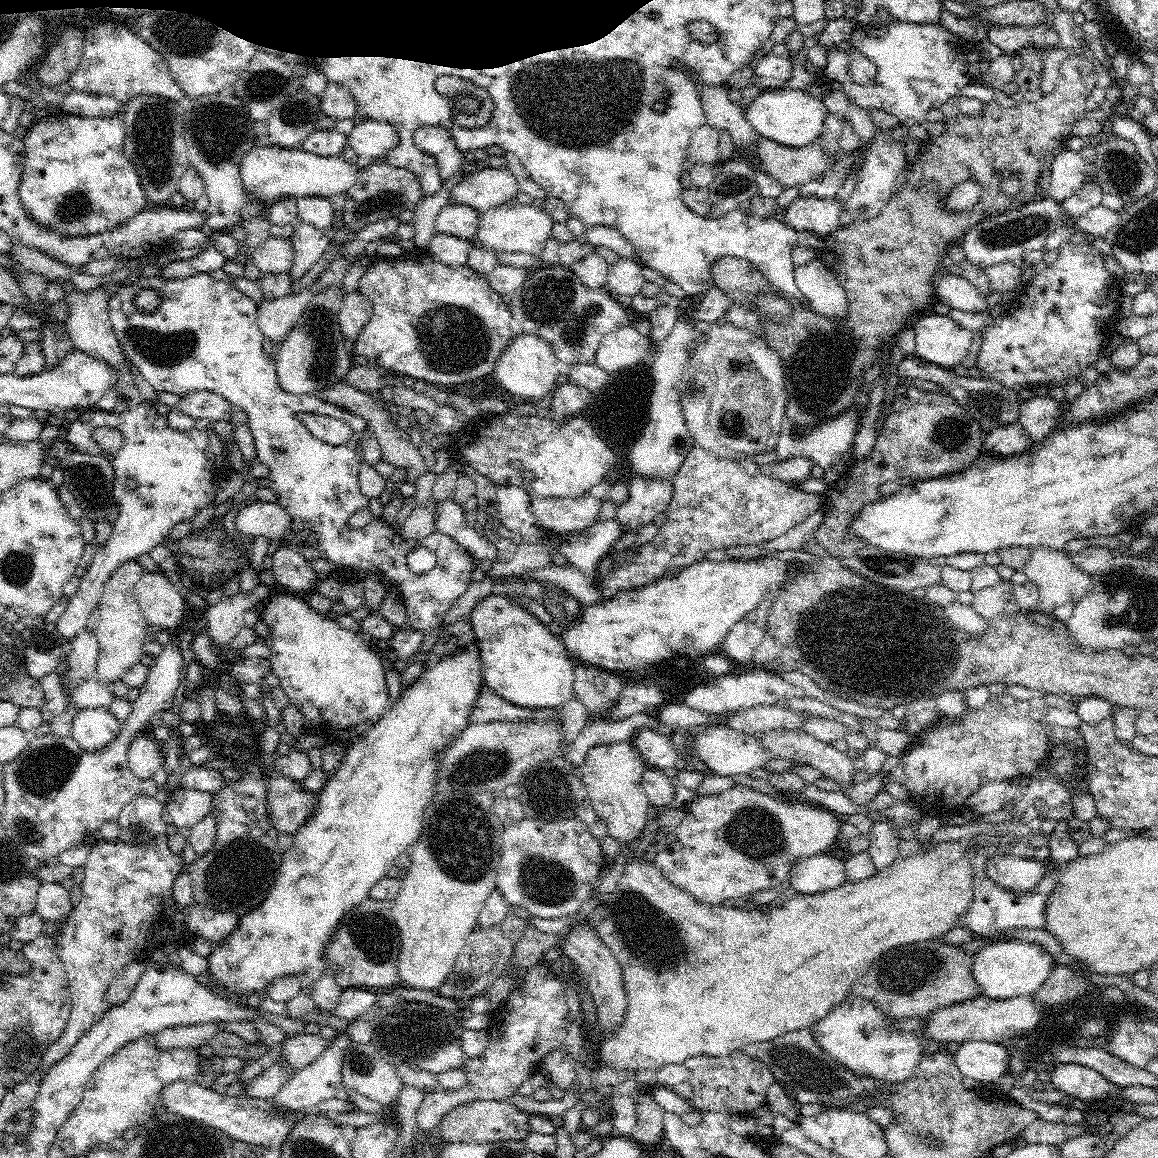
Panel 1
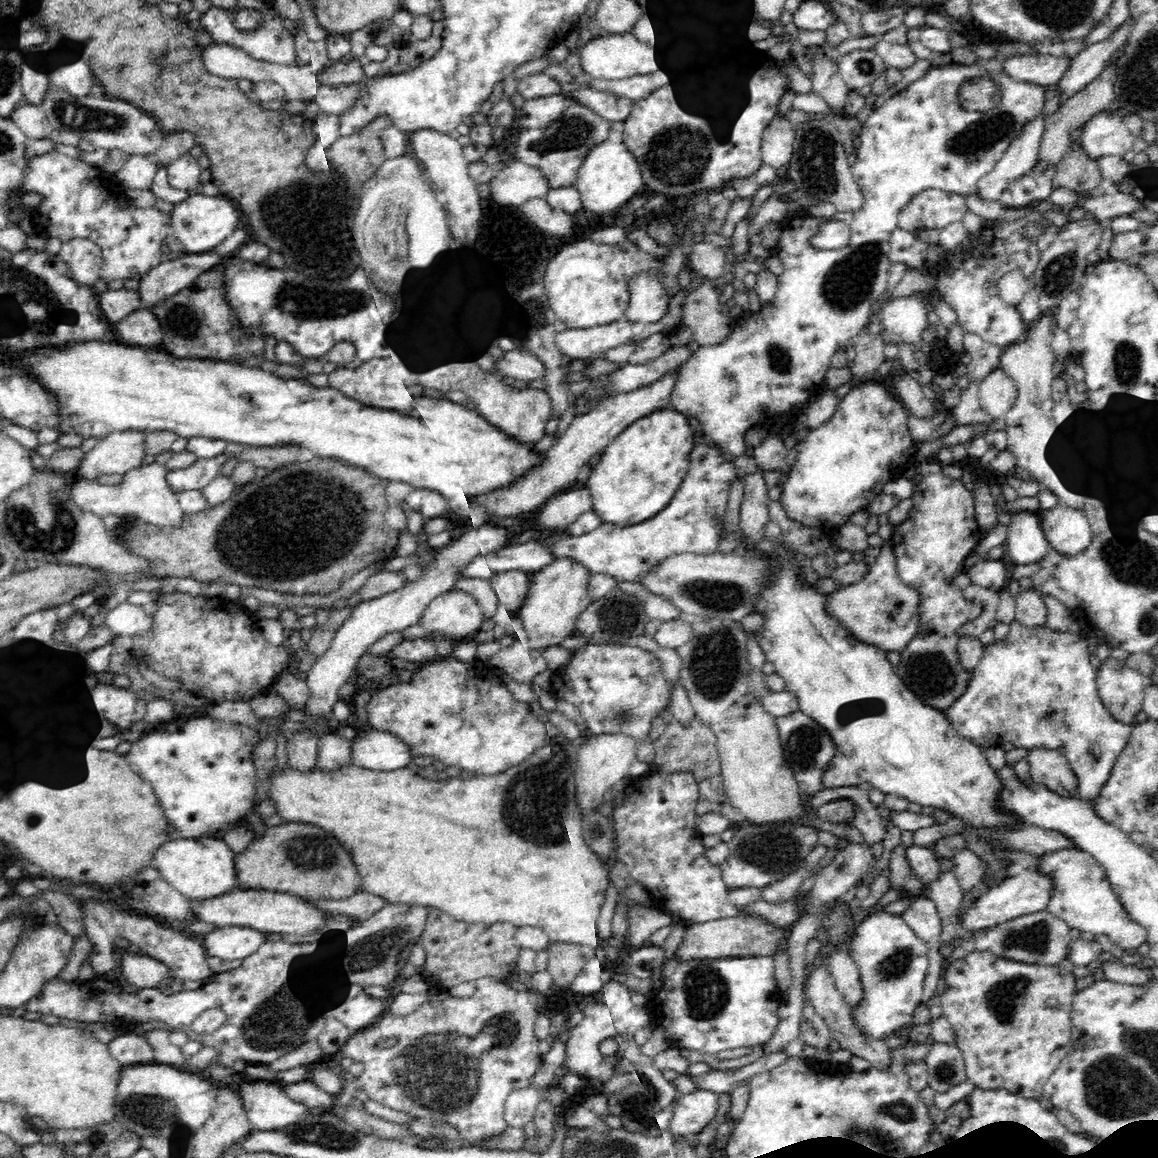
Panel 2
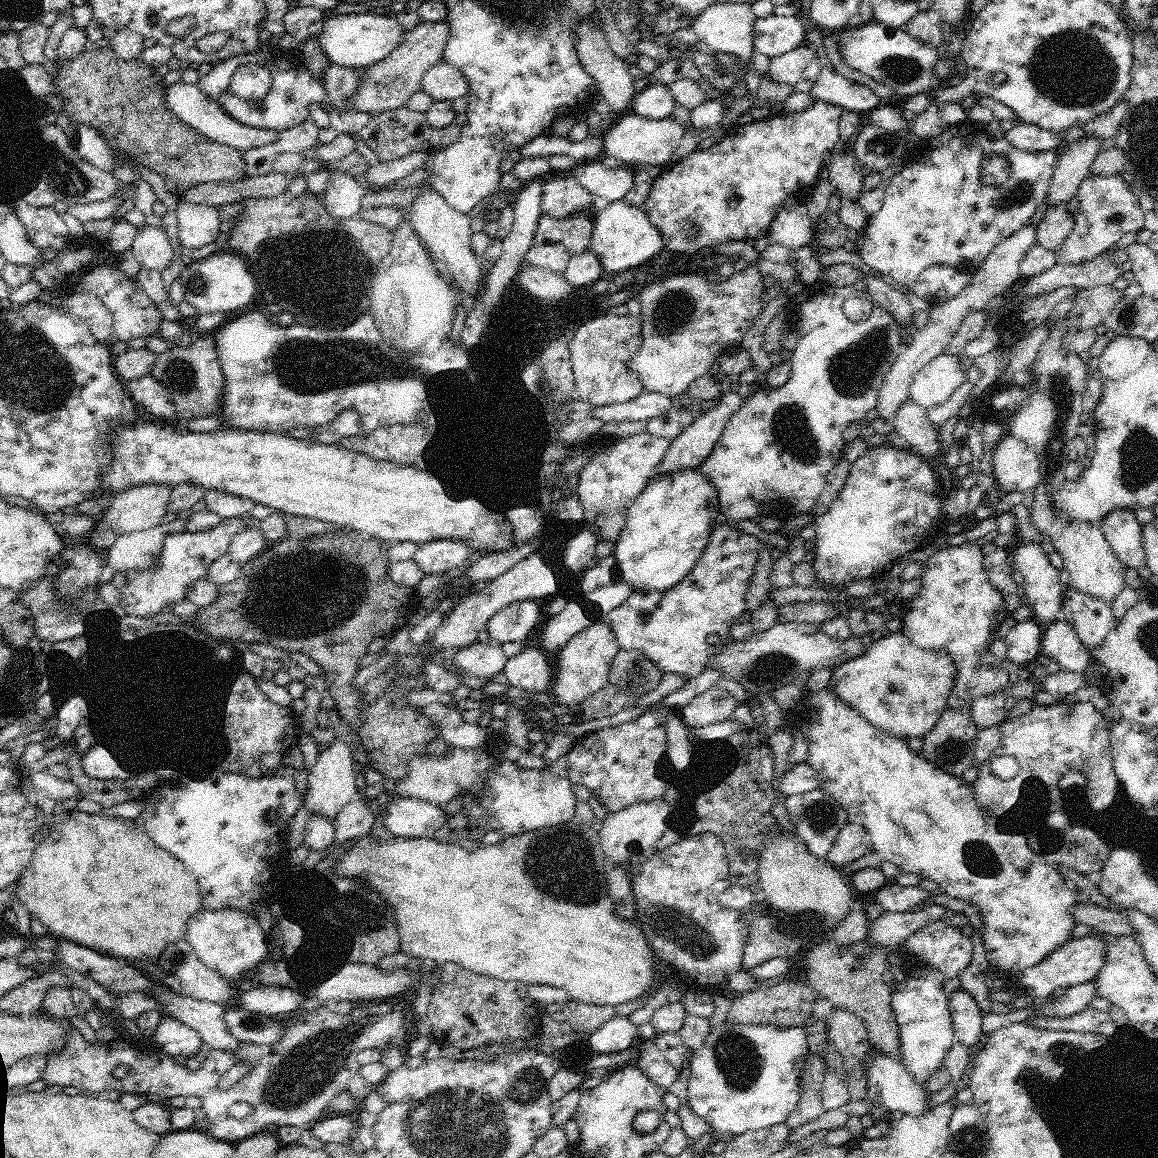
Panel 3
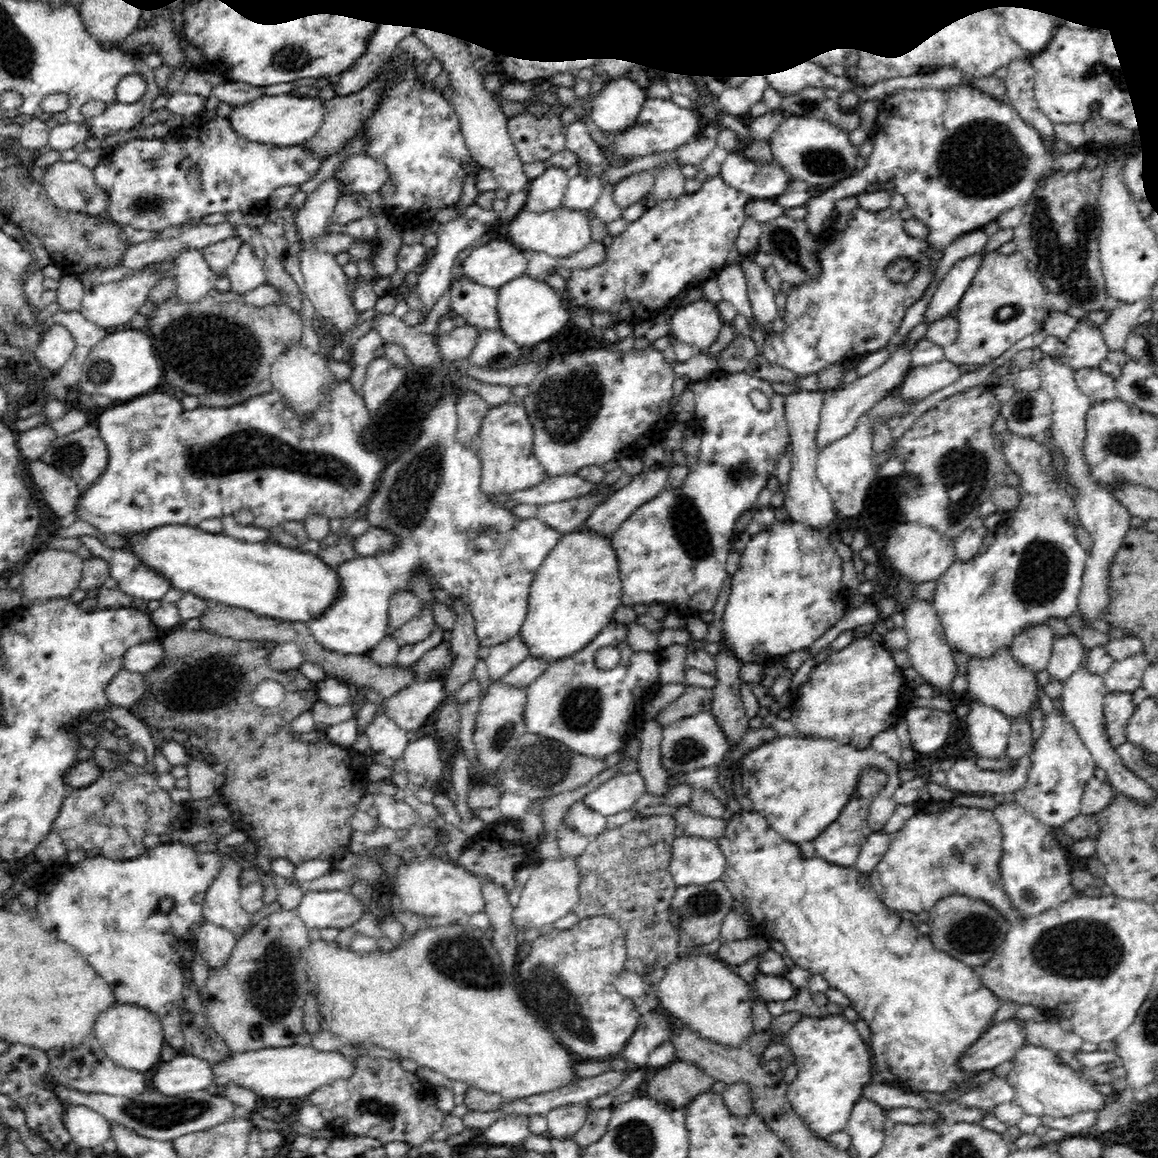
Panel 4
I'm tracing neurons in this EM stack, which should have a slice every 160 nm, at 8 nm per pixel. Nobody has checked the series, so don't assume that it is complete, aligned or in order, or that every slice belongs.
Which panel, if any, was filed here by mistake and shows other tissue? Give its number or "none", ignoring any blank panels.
none

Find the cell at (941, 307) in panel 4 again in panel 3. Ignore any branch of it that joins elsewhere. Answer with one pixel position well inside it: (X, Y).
(1074, 167)

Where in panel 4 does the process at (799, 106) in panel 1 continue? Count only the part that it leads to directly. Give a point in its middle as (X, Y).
(283, 121)

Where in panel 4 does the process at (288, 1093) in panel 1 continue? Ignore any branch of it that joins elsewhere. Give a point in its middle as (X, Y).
(866, 1126)

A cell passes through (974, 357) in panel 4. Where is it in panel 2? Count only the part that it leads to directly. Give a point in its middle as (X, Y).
(1106, 135)

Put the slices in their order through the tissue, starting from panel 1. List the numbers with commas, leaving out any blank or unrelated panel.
1, 2, 3, 4

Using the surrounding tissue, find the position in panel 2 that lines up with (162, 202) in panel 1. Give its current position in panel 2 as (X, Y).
(954, 0)

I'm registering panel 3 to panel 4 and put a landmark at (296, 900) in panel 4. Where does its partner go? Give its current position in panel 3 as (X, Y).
(402, 813)

